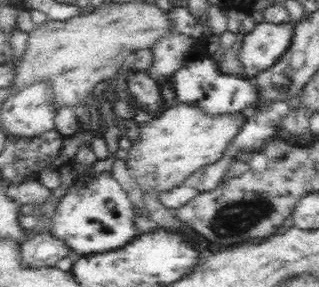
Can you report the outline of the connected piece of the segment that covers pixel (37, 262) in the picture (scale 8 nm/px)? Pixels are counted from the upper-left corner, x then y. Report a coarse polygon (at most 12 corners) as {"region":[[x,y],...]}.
{"region":[[52,232],[19,242],[29,267],[56,266],[72,257],[68,243]]}

